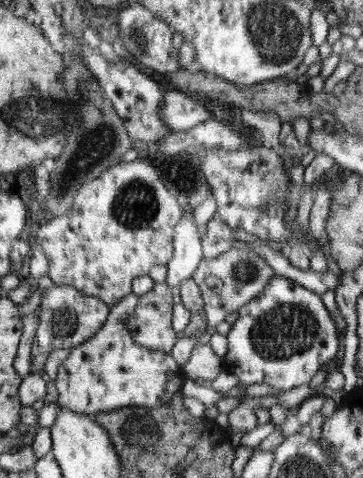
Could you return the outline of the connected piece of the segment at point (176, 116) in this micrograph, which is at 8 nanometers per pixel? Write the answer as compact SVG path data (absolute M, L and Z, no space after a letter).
M166 92L162 99L161 117L171 132L188 130L205 120L213 118L204 105L198 104L193 95L180 92Z

